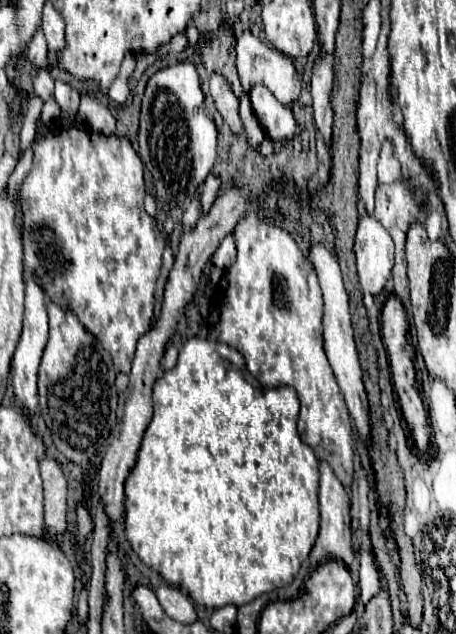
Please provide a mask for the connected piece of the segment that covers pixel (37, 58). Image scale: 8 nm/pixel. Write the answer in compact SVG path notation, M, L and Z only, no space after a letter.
M38 29L38 33L32 37L26 55L28 55L28 61L36 69L46 69L46 65L48 65L48 45L46 45L42 29Z

